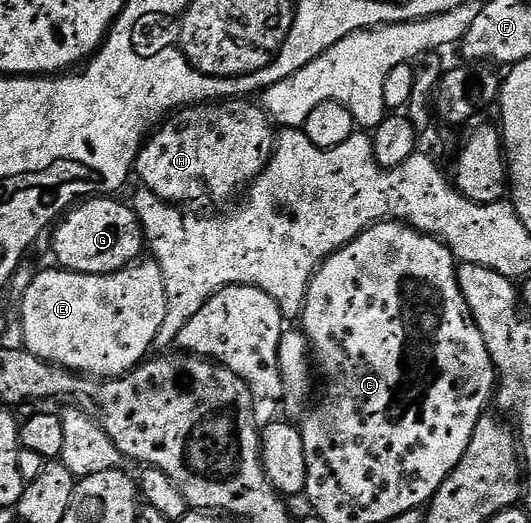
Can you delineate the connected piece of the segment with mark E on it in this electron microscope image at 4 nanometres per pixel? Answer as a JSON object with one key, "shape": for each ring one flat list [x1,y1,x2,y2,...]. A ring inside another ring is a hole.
{"shape":[[139,260,114,274,77,274,75,270,53,269,40,271,22,294,21,345,45,362,98,380,129,374,154,350,154,341,164,321,166,293,158,263]]}

